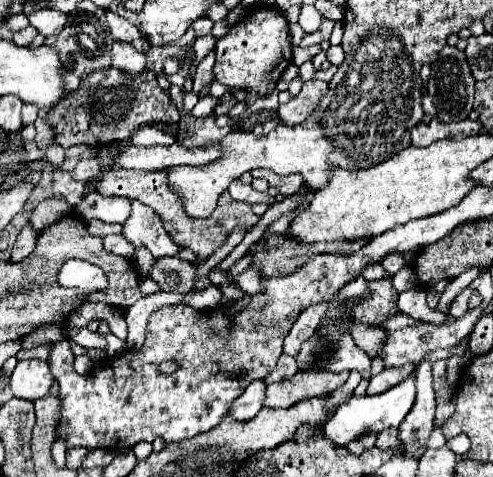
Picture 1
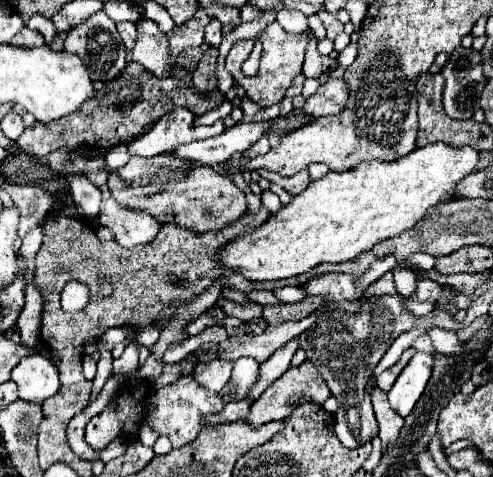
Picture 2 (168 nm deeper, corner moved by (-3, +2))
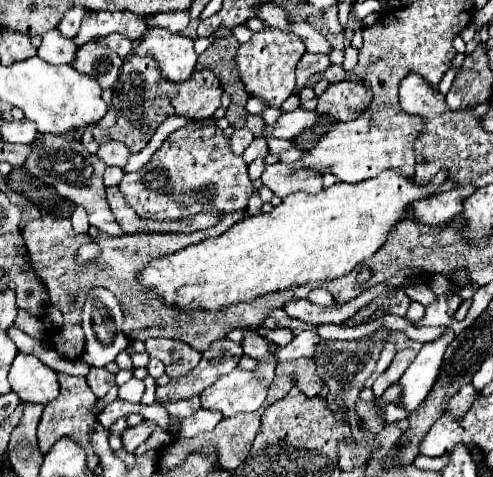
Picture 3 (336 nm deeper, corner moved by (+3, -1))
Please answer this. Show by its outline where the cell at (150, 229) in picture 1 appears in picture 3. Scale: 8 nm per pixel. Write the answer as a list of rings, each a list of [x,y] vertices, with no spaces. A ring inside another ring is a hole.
[[[40,134],[38,140],[34,140],[34,148],[26,158],[26,170],[32,172],[32,176],[40,178],[42,182],[54,186],[58,194],[64,196],[66,200],[80,204],[88,212],[92,226],[96,226],[100,232],[122,236],[124,232],[120,232],[120,226],[116,224],[116,220],[112,220],[112,212],[104,198],[104,184],[102,184],[104,168],[106,168],[104,162],[96,154],[90,154],[80,144],[80,140],[54,134]]]

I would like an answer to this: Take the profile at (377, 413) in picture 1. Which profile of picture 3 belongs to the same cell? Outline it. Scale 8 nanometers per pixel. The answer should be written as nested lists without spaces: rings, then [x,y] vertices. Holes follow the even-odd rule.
[[[448,326],[442,338],[426,342],[422,346],[414,364],[408,368],[408,372],[404,372],[404,376],[398,382],[402,388],[402,408],[416,410],[426,400],[440,374],[444,352],[452,344],[452,340],[454,340],[454,330]]]

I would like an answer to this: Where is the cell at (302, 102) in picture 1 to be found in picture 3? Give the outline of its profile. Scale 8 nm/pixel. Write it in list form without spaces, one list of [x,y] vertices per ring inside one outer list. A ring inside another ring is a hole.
[[[344,80],[344,82],[336,82],[336,84],[330,84],[328,90],[318,96],[318,106],[316,110],[322,112],[322,114],[328,114],[332,118],[336,118],[338,122],[348,122],[348,120],[354,120],[356,116],[360,116],[362,110],[368,110],[372,104],[372,90],[360,82],[352,82],[352,80]]]

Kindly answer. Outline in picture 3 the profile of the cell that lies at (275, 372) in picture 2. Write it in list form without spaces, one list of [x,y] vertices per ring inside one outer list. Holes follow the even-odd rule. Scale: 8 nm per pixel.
[[[258,364],[254,370],[232,370],[200,392],[202,408],[218,410],[224,418],[238,412],[258,410],[266,400],[266,392],[274,378],[274,368],[276,364]]]

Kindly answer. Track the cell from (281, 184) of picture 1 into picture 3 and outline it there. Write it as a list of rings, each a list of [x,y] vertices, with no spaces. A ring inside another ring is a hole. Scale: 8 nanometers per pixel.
[[[290,164],[266,166],[262,182],[280,198],[286,198],[294,192],[318,194],[324,188],[320,172],[312,172],[308,168],[294,168]]]

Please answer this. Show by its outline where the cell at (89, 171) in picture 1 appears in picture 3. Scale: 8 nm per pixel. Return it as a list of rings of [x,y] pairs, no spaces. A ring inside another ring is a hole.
[[[194,120],[194,122],[178,128],[176,132],[168,134],[164,144],[154,152],[154,156],[150,158],[150,162],[144,170],[124,174],[124,178],[120,182],[120,190],[140,218],[180,220],[180,218],[194,216],[200,212],[218,212],[220,216],[226,216],[226,214],[246,210],[248,198],[254,192],[254,184],[248,178],[248,166],[242,160],[242,156],[236,156],[232,152],[230,138],[226,138],[216,124],[200,126],[200,122]]]

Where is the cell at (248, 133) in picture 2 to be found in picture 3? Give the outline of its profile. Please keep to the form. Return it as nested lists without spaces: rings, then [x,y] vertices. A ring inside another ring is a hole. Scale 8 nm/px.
[[[296,108],[292,112],[286,112],[284,116],[280,116],[280,120],[274,126],[266,126],[266,134],[274,136],[274,138],[290,140],[290,138],[296,138],[298,134],[302,134],[304,130],[314,128],[320,120],[322,120],[320,112]]]

